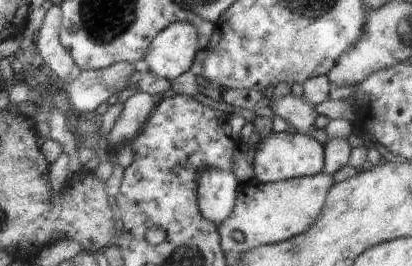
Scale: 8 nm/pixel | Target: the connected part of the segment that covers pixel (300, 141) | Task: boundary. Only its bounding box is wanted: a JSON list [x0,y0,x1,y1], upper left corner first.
[254,132,324,183]

